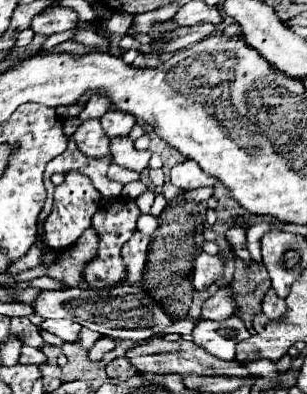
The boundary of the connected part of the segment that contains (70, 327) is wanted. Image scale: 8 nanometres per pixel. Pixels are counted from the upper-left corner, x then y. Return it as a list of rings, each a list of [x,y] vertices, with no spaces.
[[[45,319],[41,323],[41,329],[49,331],[49,333],[53,333],[57,337],[61,337],[67,343],[75,341],[77,333],[81,331],[81,327],[75,321],[67,321],[67,319]]]

